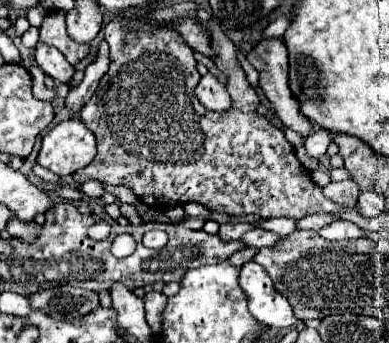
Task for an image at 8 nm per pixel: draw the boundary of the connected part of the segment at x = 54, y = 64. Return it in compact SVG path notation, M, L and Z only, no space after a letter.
M38 43L38 45L36 45L34 61L38 63L38 67L40 67L46 75L50 75L50 77L56 79L56 81L68 83L70 77L74 75L74 67L66 61L66 57L64 57L56 47L50 47L50 45L46 45L46 43Z

